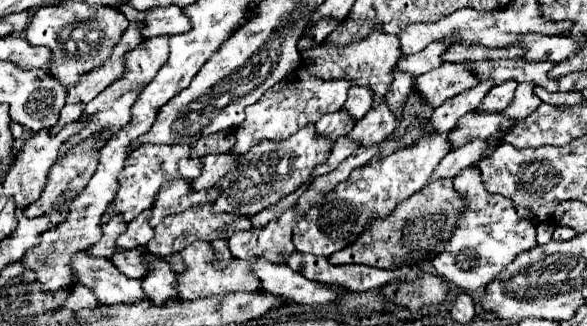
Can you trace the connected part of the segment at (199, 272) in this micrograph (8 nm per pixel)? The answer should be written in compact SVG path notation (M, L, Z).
M192 242L180 254L184 254L184 262L188 262L188 270L178 274L178 290L182 300L198 300L198 298L224 298L228 292L262 292L260 280L252 274L252 266L246 260L236 260L228 270L216 270L212 262L208 262L208 254L212 254L212 246L208 242Z

